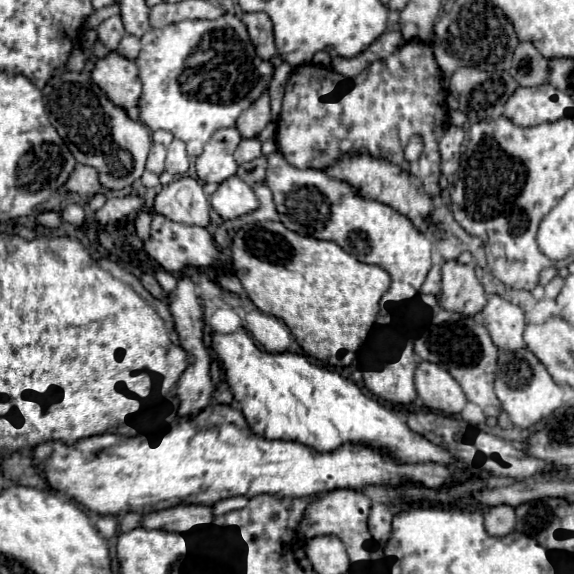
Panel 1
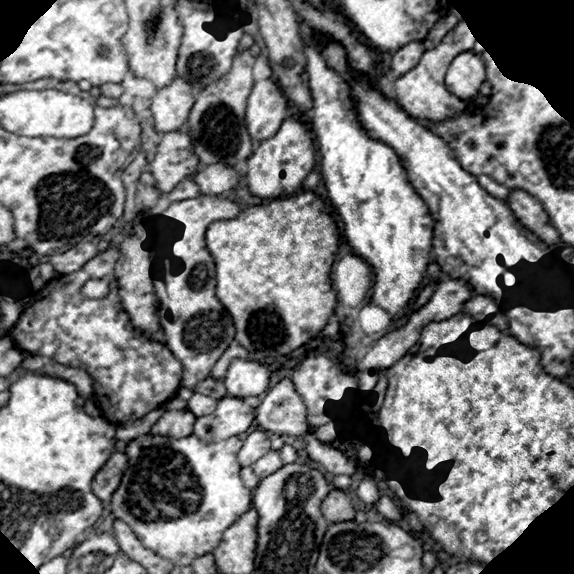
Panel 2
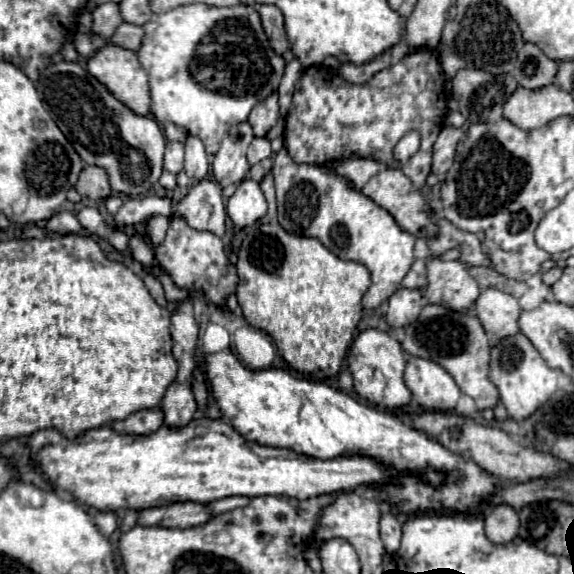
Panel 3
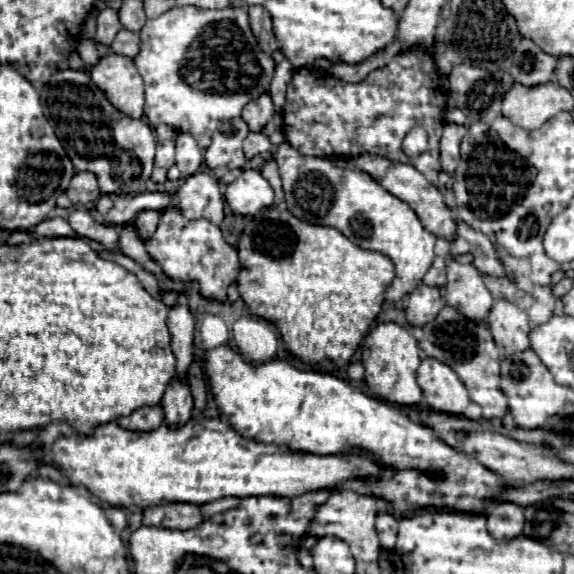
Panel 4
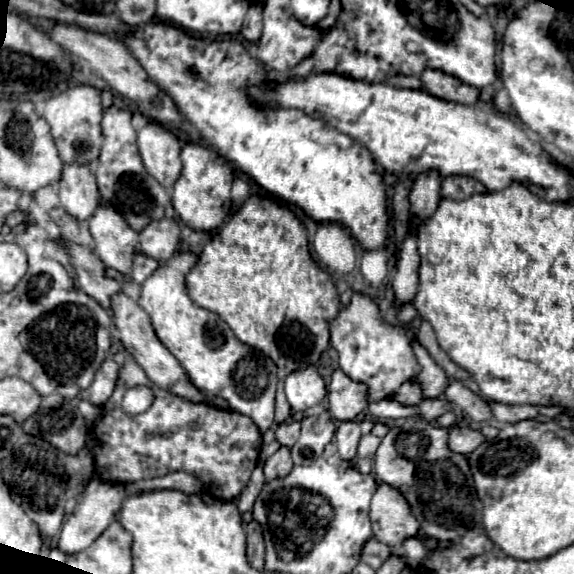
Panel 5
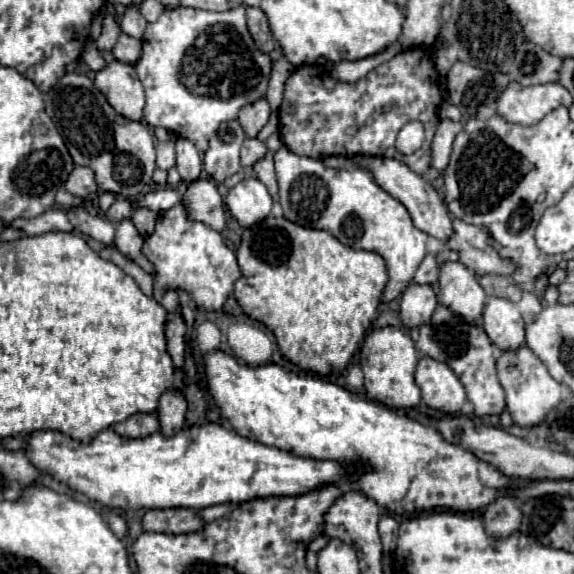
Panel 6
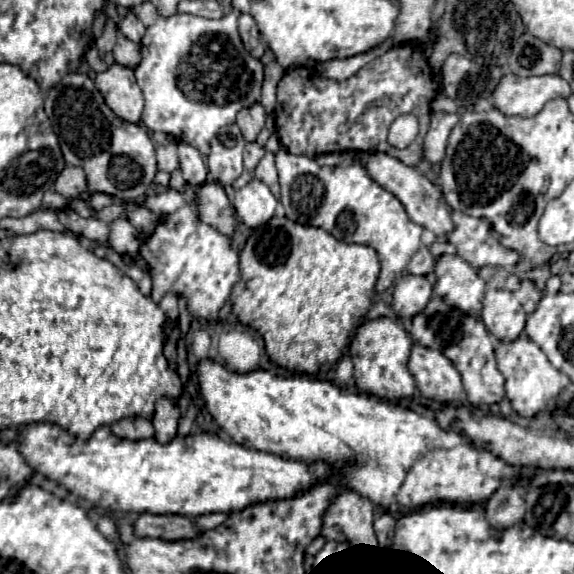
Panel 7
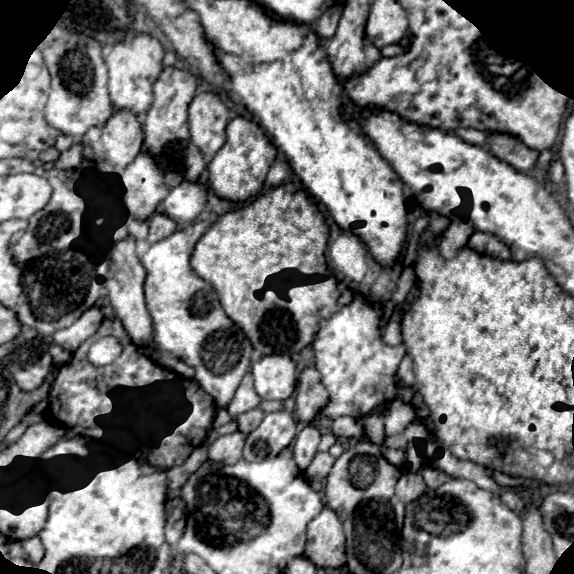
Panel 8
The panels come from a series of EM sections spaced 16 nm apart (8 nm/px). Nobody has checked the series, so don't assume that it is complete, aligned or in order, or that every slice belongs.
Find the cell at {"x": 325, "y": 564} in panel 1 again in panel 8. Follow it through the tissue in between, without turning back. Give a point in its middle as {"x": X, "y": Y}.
{"x": 386, "y": 23}

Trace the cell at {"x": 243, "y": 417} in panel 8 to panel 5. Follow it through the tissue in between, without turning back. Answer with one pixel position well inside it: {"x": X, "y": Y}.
{"x": 288, "y": 435}

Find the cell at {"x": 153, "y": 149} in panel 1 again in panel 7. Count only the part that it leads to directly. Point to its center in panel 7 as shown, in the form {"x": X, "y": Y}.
{"x": 168, "y": 154}

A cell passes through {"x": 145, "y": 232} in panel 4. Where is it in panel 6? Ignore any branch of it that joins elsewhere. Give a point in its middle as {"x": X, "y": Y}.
{"x": 144, "y": 219}

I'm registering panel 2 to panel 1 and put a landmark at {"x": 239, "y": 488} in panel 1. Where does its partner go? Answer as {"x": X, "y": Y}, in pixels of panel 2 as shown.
{"x": 475, "y": 190}

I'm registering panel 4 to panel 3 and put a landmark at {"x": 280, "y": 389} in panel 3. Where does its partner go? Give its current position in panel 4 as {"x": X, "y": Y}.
{"x": 282, "y": 381}

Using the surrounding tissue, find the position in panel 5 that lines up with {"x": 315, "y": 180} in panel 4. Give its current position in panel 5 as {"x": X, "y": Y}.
{"x": 246, "y": 391}

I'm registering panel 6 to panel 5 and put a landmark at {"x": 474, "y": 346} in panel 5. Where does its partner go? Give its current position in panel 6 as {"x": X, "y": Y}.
{"x": 101, "y": 284}

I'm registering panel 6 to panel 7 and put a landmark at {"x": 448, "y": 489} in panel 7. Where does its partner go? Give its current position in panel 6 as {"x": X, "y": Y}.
{"x": 449, "y": 497}

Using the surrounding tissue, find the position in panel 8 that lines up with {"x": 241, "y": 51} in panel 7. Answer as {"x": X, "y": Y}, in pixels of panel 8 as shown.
{"x": 192, "y": 513}

